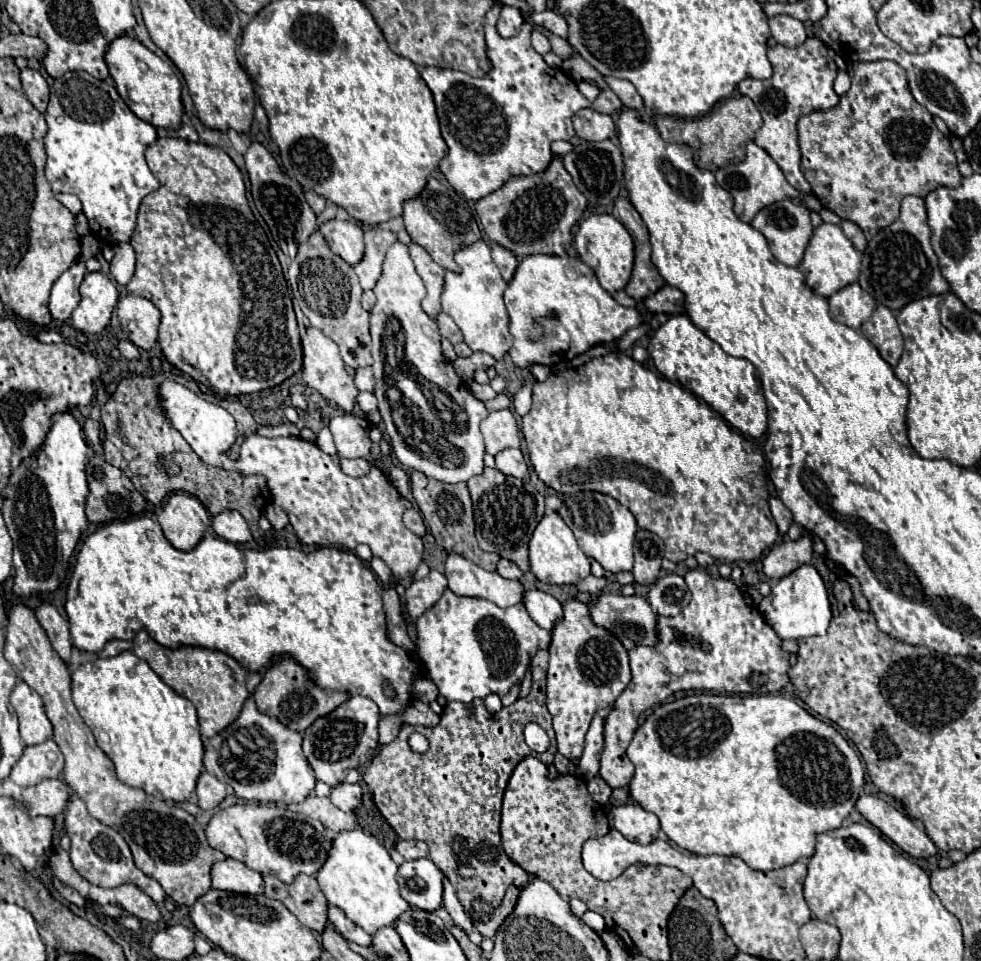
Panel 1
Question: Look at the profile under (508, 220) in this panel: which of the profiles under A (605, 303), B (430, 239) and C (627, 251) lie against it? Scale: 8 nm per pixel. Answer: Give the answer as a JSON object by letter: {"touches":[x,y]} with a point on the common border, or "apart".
{"A":{"touches":[544,254]},"B":{"touches":[475,216]},"C":{"touches":[574,229]}}

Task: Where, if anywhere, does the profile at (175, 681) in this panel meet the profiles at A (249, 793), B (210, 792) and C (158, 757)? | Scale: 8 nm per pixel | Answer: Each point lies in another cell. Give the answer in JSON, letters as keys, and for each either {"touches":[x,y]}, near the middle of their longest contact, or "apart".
{"A":{"touches":[231,722]},"B":"apart","C":{"touches":[171,689]}}

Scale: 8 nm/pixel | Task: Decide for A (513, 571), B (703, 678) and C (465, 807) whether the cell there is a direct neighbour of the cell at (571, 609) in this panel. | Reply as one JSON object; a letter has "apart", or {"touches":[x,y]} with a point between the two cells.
{"A":"apart","B":{"touches":[629,680]},"C":{"touches":[546,703]}}

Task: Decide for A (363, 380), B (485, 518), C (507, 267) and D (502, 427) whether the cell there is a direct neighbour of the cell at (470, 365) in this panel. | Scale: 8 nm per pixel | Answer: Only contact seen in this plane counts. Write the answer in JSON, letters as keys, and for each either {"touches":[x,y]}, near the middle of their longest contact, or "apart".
{"A":"apart","B":"apart","C":"apart","D":"apart"}

